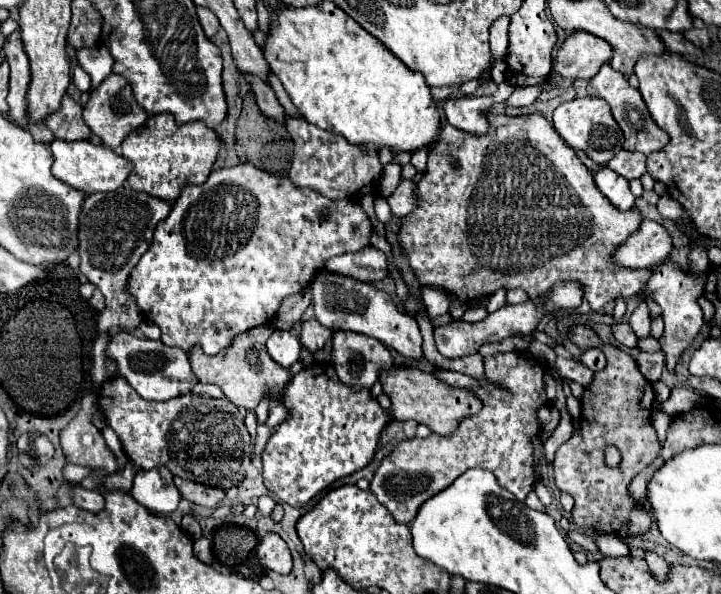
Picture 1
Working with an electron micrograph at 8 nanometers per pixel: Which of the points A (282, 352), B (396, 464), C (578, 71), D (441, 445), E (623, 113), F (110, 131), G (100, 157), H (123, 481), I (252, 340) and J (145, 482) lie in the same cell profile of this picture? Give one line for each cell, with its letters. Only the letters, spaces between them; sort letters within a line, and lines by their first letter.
A
B D
C
E
F
G
H
I
J

